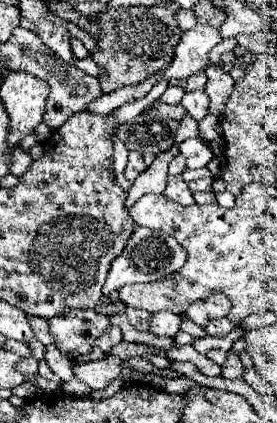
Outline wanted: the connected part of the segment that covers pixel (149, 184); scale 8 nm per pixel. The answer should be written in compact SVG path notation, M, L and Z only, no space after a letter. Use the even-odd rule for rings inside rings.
M175 144L173 148L169 148L167 152L161 152L155 156L153 164L141 174L137 176L137 180L133 182L129 194L127 194L127 208L131 208L141 196L145 194L163 194L165 184L167 184L167 166L169 162L179 154L179 146Z

